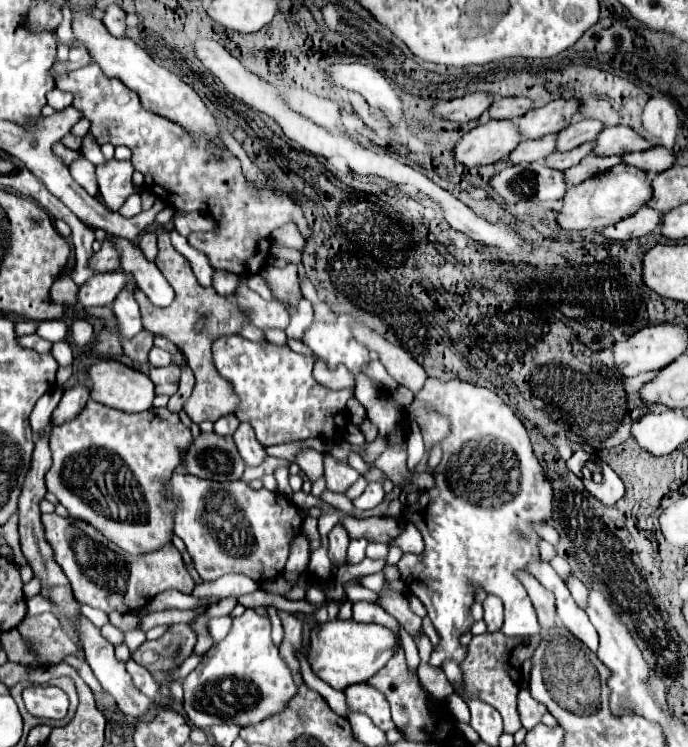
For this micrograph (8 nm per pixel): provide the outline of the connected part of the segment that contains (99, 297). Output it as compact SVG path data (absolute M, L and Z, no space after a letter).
M124 271L92 275L92 279L88 279L84 285L78 287L76 305L82 309L106 307L112 303L112 299L118 295L118 291L126 287L126 283L128 283L128 277Z

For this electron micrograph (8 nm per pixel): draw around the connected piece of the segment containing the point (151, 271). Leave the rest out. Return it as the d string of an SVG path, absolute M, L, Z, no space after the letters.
M108 235L108 239L120 253L122 269L134 277L136 285L148 295L148 299L158 307L168 307L170 297L174 297L174 291L172 291L170 283L164 279L164 275L160 273L160 269L144 257L142 249L136 243L132 243L124 237Z

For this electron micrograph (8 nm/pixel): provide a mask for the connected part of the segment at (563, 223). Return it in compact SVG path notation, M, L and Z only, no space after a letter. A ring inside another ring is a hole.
M616 165L606 173L600 173L576 187L570 187L564 195L564 205L558 211L556 221L566 231L582 231L582 229L600 231L606 225L618 223L620 219L632 215L632 211L644 207L644 203L648 203L650 197L652 185L640 169L632 165Z

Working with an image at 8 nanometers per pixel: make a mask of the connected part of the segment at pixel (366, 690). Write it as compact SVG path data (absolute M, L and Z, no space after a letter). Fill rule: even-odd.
M356 683L352 687L346 687L344 695L346 695L348 707L356 713L368 715L378 729L390 731L394 727L390 719L388 701L380 691L374 691L374 687L368 687L368 683Z

